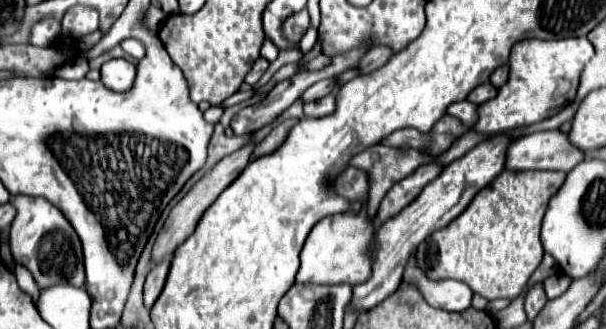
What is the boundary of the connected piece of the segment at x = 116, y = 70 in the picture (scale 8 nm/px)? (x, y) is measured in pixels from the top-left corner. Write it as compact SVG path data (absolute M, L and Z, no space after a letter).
M113 58L107 60L101 66L101 82L115 92L125 92L125 88L131 88L135 80L135 64L131 64L125 58Z

